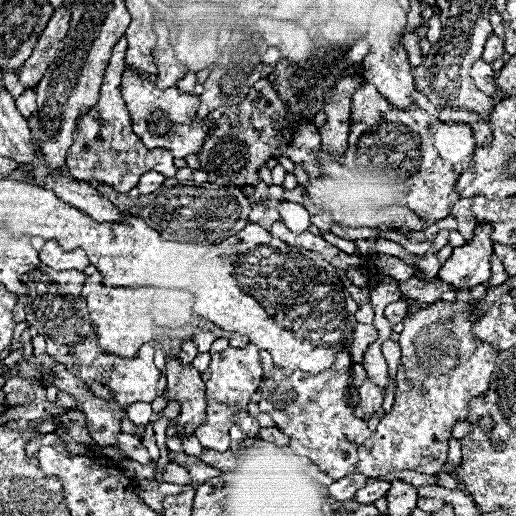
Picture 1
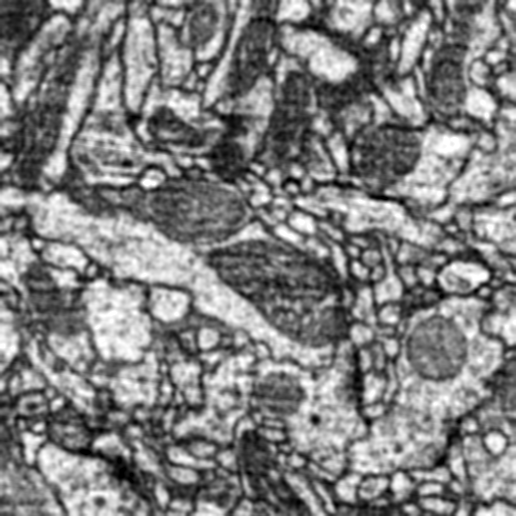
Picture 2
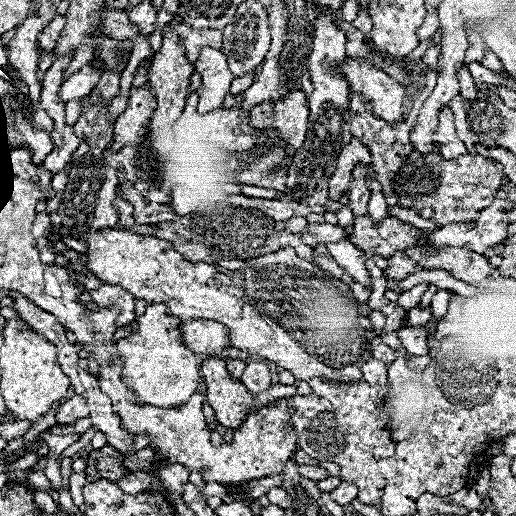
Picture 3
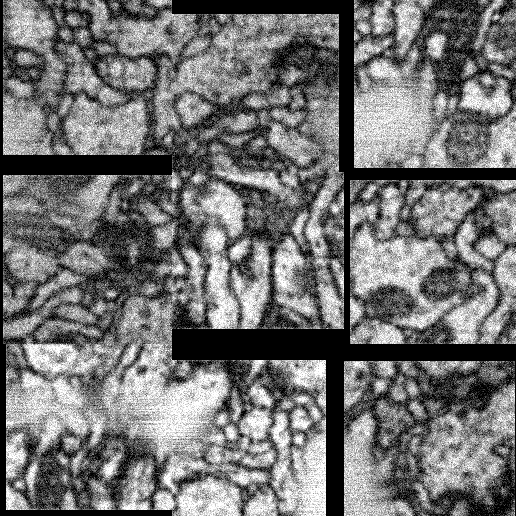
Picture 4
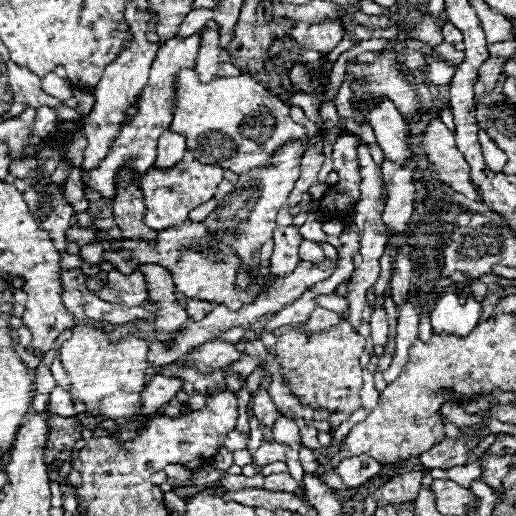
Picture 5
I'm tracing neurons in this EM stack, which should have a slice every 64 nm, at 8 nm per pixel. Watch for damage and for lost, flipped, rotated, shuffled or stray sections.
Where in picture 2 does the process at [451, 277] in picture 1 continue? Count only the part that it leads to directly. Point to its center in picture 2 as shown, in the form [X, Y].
[472, 273]

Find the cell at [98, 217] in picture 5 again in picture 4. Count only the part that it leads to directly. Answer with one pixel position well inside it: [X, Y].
[102, 500]

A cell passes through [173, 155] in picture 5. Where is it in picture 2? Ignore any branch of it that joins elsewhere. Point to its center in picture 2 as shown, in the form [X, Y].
[152, 179]

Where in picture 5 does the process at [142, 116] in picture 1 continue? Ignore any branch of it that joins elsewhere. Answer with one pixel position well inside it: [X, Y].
[233, 123]

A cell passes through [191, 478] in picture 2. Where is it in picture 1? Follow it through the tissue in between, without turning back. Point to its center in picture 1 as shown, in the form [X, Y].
[172, 474]

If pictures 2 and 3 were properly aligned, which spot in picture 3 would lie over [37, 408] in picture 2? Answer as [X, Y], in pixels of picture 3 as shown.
[81, 444]

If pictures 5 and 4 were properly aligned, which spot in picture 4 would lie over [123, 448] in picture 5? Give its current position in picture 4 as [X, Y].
[476, 417]

